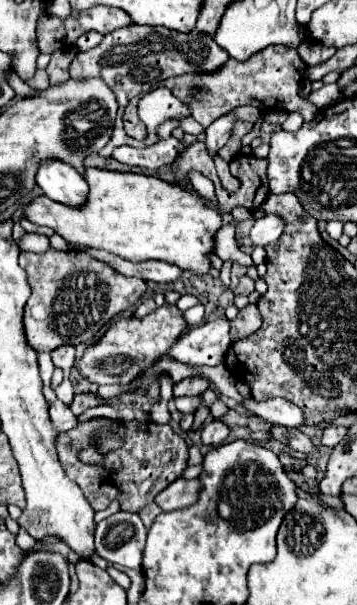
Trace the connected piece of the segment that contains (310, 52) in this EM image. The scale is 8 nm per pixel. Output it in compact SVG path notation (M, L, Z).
M303 42L299 44L299 56L301 60L307 64L307 66L317 66L317 64L323 64L327 62L333 54L335 54L335 48L327 48L327 46L321 46L321 44L315 44L315 42Z

